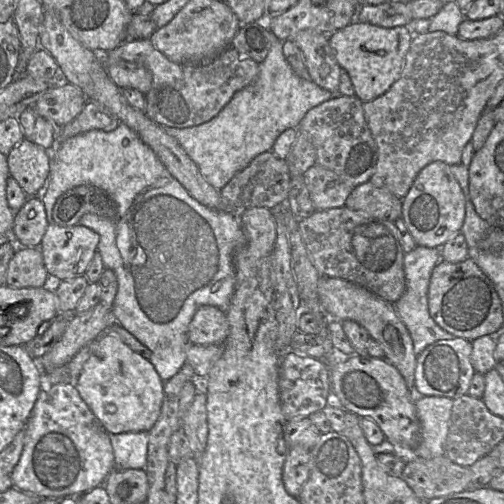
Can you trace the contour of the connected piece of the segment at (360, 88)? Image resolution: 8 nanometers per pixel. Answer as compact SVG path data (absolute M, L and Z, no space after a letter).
M353 21L328 34L328 40L338 64L350 76L356 97L364 103L383 95L400 77L413 36L409 26L384 28Z

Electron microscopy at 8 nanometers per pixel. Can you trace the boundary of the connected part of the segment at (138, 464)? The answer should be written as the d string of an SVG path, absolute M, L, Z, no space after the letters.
M125 432L109 434L114 458L115 468L118 469L145 469L149 432Z

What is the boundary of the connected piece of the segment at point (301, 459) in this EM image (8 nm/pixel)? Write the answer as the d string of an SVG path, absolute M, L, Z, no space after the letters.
M302 447L291 448L285 459L282 480L286 492L298 498L304 484L309 478L311 469L310 450Z

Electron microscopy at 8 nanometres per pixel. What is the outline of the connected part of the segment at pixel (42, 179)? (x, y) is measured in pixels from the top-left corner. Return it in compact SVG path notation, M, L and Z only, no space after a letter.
M24 138L6 156L10 176L28 197L41 194L47 184L51 153Z

